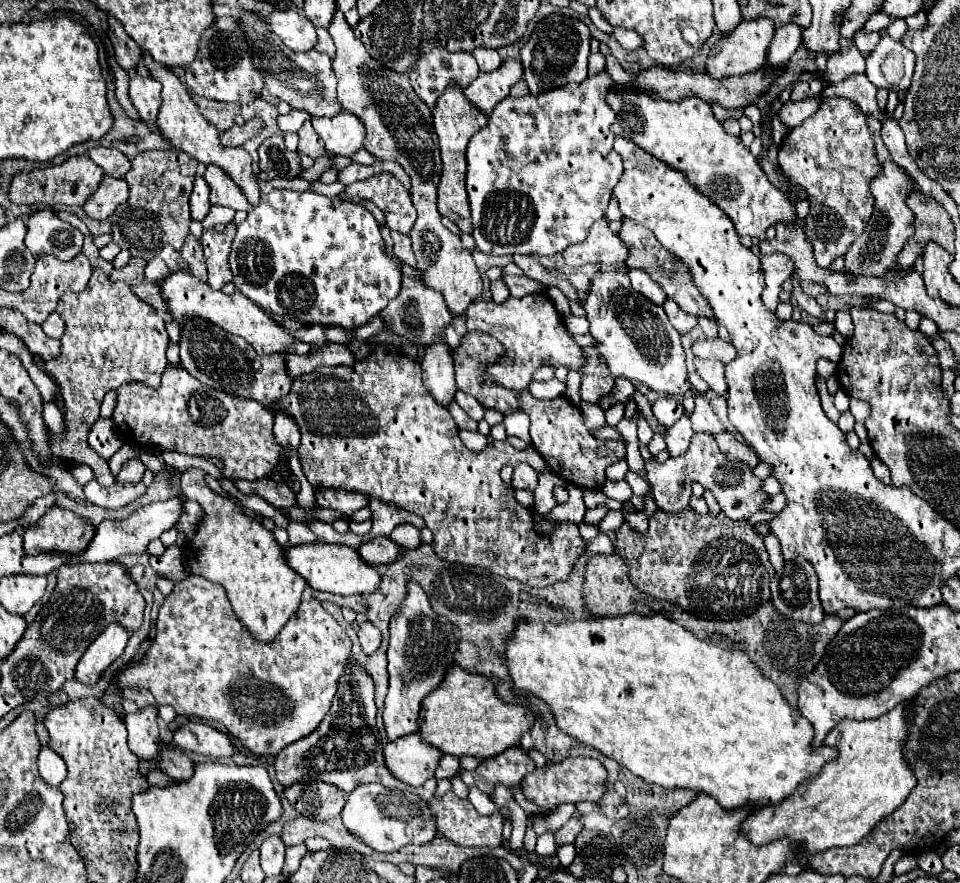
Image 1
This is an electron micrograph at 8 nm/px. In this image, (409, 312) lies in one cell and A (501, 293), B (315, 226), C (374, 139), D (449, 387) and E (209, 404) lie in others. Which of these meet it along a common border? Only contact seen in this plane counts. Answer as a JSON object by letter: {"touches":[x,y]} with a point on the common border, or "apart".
{"A":"apart","B":{"touches":[394,297]},"C":{"touches":[439,293]},"D":{"touches":[432,341]},"E":"apart"}

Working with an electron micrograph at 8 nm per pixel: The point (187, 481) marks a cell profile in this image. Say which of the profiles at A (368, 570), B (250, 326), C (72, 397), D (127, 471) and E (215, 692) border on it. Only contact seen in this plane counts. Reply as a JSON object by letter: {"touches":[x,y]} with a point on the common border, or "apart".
{"A":{"touches":[293,568]},"B":"apart","C":"apart","D":"apart","E":{"touches":[235,614]}}

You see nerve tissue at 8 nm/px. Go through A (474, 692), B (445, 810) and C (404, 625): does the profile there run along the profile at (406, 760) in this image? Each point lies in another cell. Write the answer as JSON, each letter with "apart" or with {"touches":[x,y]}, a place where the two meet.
{"A":{"touches":[430,744]},"B":"apart","C":{"touches":[404,735]}}

